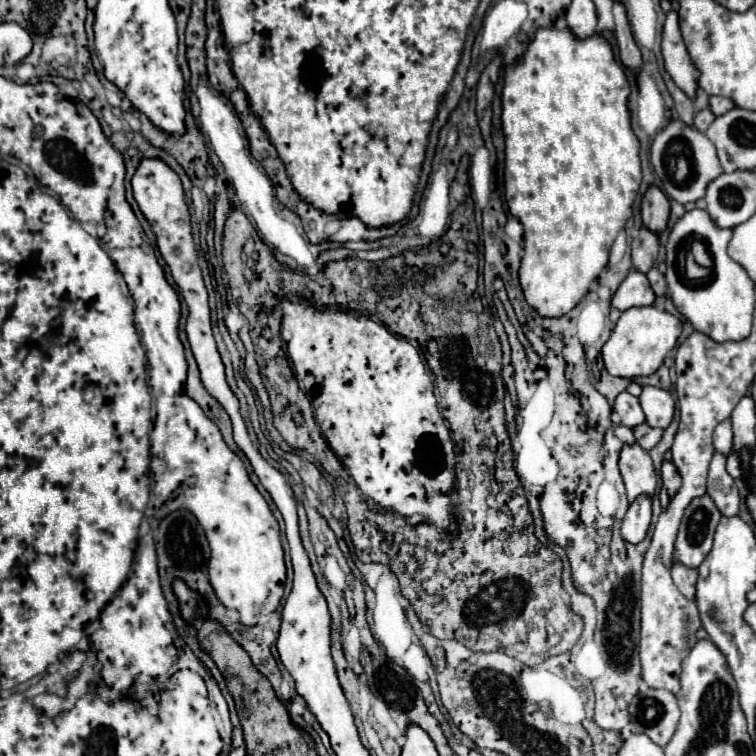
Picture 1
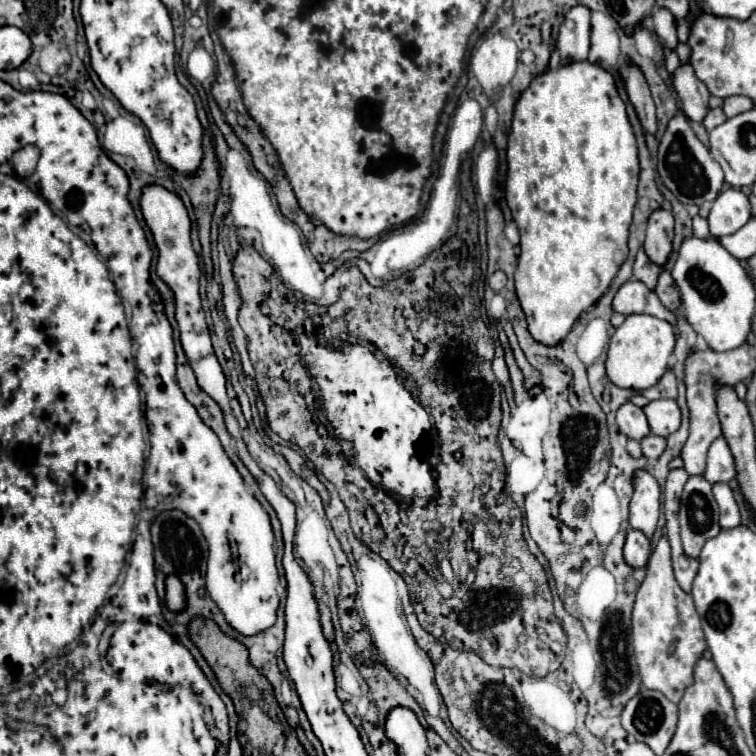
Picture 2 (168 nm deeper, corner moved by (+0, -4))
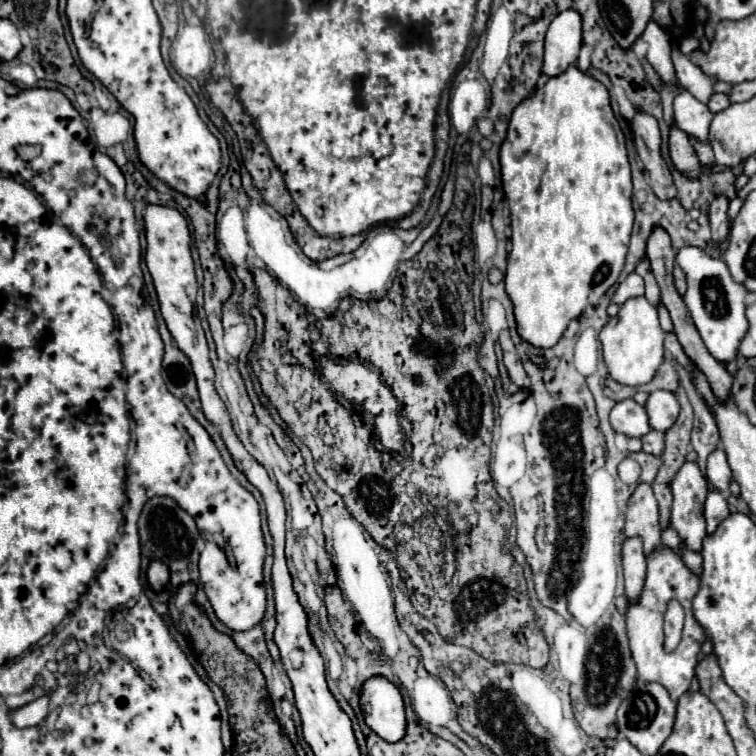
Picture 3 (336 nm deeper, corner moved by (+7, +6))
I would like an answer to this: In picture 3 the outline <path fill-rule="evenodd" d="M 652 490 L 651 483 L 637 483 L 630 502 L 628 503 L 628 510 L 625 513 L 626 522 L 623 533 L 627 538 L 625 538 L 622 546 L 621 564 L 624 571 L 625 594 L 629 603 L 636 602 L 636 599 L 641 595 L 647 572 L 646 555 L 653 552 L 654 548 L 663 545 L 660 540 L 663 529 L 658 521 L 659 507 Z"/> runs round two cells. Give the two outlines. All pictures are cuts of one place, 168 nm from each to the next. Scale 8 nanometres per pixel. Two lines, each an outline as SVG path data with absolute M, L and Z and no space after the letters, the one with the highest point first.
M639 482L635 485L623 528L626 537L638 536L642 540L645 555L663 545L660 540L663 529L658 521L659 507L652 490L651 483Z
M638 536L625 538L622 546L622 569L627 601L636 602L646 578L647 562L643 542Z

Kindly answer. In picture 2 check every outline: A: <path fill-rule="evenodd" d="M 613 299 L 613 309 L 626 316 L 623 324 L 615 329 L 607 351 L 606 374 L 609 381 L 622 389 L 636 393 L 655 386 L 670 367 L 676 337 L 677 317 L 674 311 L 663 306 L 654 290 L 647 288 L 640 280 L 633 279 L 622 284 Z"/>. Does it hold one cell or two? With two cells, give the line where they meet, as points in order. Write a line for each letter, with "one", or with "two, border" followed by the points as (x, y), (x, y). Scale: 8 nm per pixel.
A: two, border (626, 316), (629, 313), (640, 312), (654, 314), (664, 319), (673, 329), (676, 336)

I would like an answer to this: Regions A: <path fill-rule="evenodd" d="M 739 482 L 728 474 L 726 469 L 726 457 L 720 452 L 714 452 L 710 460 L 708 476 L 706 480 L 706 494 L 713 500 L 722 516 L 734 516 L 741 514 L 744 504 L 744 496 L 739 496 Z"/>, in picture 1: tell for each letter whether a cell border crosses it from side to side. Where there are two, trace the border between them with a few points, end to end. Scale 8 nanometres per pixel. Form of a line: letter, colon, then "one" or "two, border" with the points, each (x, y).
A: one

